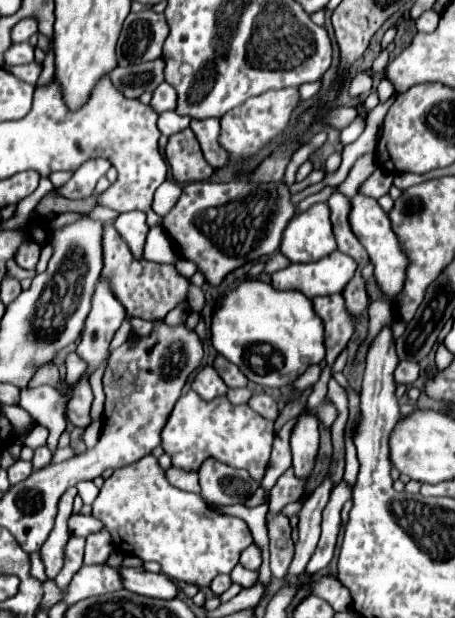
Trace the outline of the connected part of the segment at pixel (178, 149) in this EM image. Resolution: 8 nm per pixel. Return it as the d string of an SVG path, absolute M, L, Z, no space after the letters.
M190 128L172 134L164 148L166 162L180 184L208 180L214 168L204 160L200 144Z

